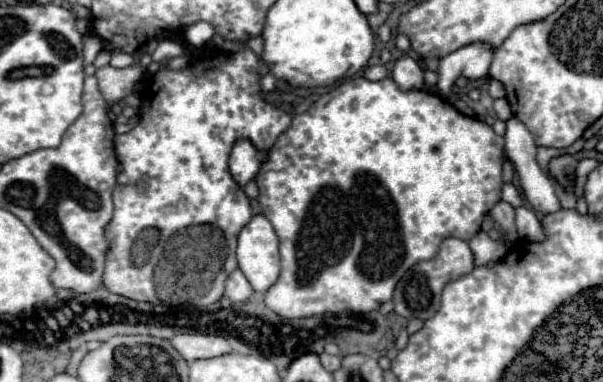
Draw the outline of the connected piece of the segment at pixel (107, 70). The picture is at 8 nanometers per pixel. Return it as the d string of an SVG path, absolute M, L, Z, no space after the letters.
M140 50L134 52L136 62L126 68L114 68L114 66L106 64L96 70L100 90L102 90L104 98L108 100L108 104L118 102L124 96L128 96L134 90L134 84L144 76L144 66L140 64L140 56L142 56Z

